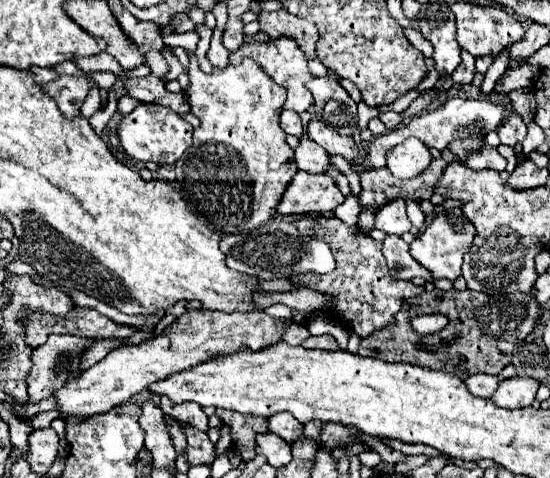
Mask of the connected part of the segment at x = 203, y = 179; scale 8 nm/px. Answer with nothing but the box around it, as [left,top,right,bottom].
[176,54,298,232]

